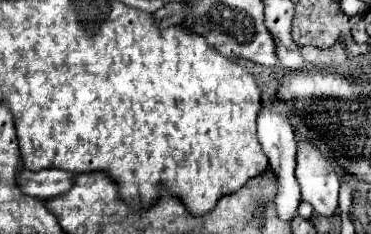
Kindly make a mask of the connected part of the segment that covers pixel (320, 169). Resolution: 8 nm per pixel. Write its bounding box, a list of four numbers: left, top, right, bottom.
[297,133,339,217]

